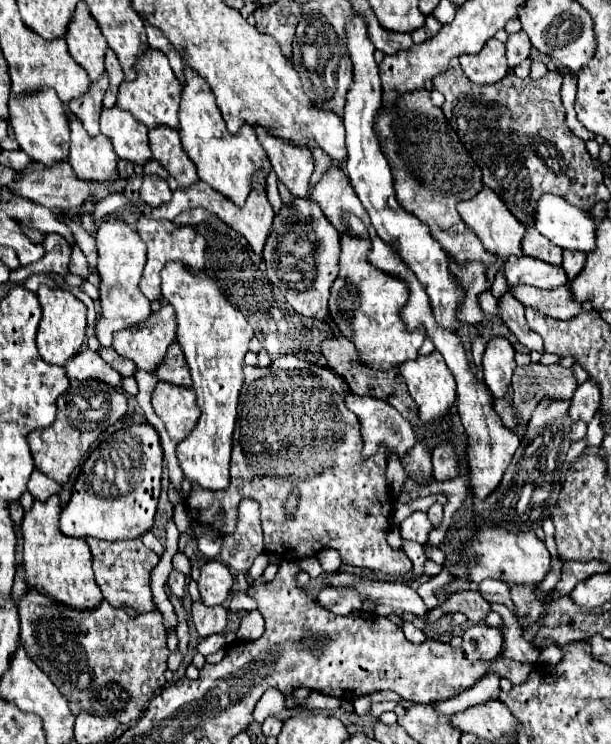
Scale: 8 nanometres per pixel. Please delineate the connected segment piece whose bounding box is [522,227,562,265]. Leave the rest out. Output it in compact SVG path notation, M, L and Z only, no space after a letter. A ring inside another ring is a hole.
M526 229L524 239L522 239L522 253L542 259L546 263L552 265L560 265L562 263L562 249L552 245L546 237L542 237L540 233L536 233L536 229Z

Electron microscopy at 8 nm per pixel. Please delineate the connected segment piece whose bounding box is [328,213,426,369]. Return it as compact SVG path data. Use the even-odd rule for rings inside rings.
M344 213L342 221L348 231L340 235L340 271L328 299L328 311L334 319L336 329L356 345L362 361L370 367L388 369L416 359L426 331L424 327L416 327L414 331L410 331L400 317L400 311L410 295L408 283L400 277L390 277L390 273L376 269L368 261L370 239L366 227L358 217L354 217L352 213Z

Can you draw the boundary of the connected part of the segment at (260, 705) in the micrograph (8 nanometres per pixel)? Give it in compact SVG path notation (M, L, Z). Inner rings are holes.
M266 691L266 695L262 695L256 703L254 721L262 723L266 717L282 717L288 711L284 697L286 695L282 695L280 691Z

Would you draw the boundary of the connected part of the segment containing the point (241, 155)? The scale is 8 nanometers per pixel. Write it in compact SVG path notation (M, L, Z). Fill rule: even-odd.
M182 57L182 63L184 63L184 85L182 85L178 131L180 131L180 139L182 139L182 145L184 145L184 151L194 161L194 165L198 169L198 177L202 177L212 189L216 189L224 197L232 199L236 205L244 205L244 201L246 201L246 197L250 193L250 177L252 177L252 173L256 169L264 169L268 173L270 171L270 161L268 161L262 145L258 143L252 125L242 125L240 131L234 133L234 135L228 133L228 129L224 125L224 119L222 119L222 113L220 113L220 109L216 105L216 97L214 97L212 89L204 83L204 79L194 69L190 69L186 65L184 57Z

